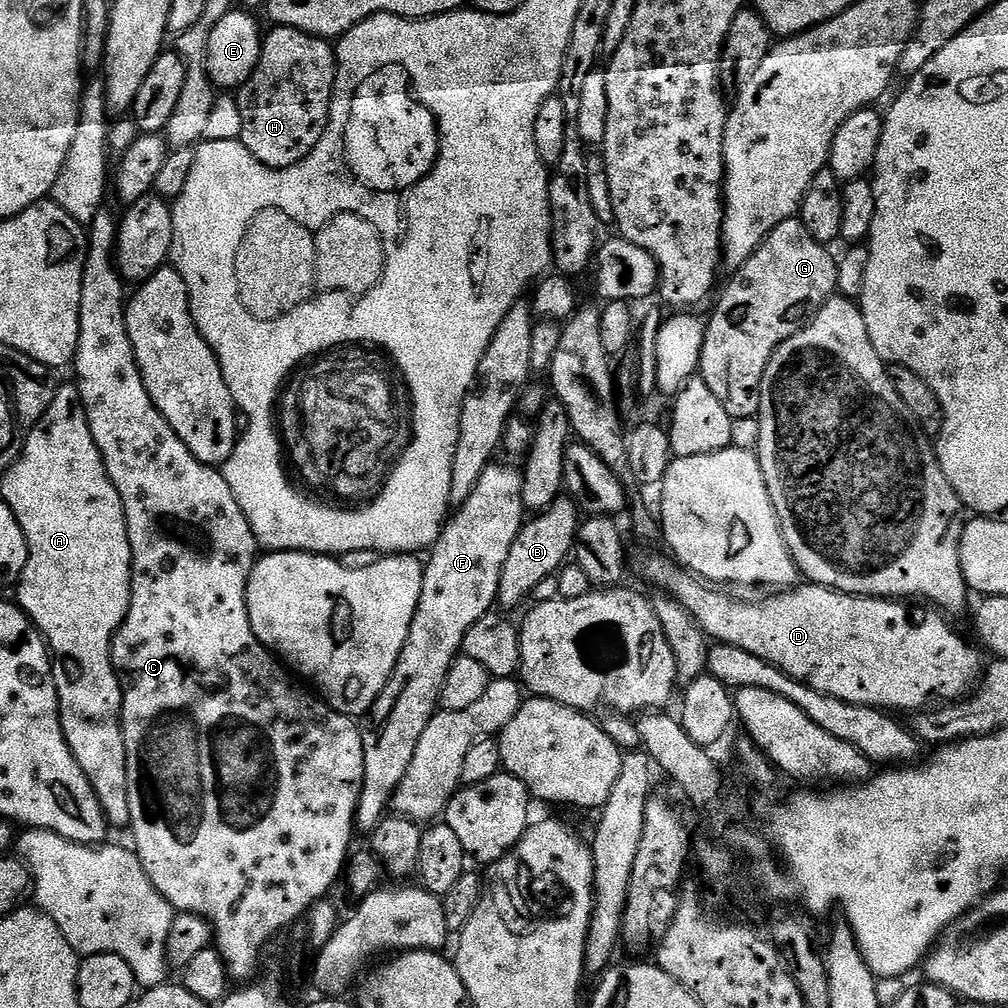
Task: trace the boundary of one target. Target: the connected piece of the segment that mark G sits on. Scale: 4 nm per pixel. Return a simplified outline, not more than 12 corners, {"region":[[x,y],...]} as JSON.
{"region":[[798,218],[707,317],[699,379],[733,420],[770,358],[836,292],[837,257]]}

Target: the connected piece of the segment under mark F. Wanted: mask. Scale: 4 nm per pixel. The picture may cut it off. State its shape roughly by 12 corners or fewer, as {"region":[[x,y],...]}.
{"region":[[488,464],[427,553],[360,730],[356,826],[389,811],[466,630],[497,603],[524,474]]}

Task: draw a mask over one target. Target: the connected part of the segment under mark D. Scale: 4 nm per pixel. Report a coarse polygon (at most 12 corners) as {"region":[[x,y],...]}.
{"region":[[675,559],[649,578],[705,637],[822,694],[916,714],[981,649],[943,611],[811,582],[743,604]]}

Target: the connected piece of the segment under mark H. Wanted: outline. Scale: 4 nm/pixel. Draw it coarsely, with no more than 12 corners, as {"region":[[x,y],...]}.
{"region":[[276,26],[235,97],[267,168],[318,146],[336,86],[327,39]]}

